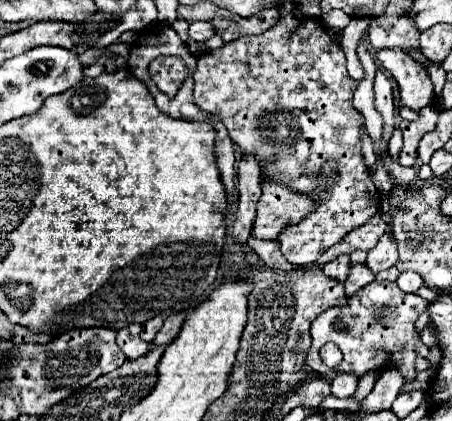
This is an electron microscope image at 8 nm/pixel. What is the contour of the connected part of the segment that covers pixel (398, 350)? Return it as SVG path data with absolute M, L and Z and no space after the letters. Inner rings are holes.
M370 282L366 288L360 288L354 296L348 298L348 304L342 308L328 308L322 312L314 322L312 322L312 346L306 356L306 364L312 372L318 372L322 376L330 376L336 372L346 372L346 374L356 374L362 376L372 370L386 370L386 368L398 368L402 376L410 382L416 378L414 372L414 360L416 352L414 346L418 342L418 334L414 330L416 318L426 312L428 302L416 294L404 294L396 282ZM342 318L342 322L348 326L346 332L338 332L332 328L332 320ZM326 342L334 342L342 354L344 360L336 368L328 368L320 360L320 348Z

